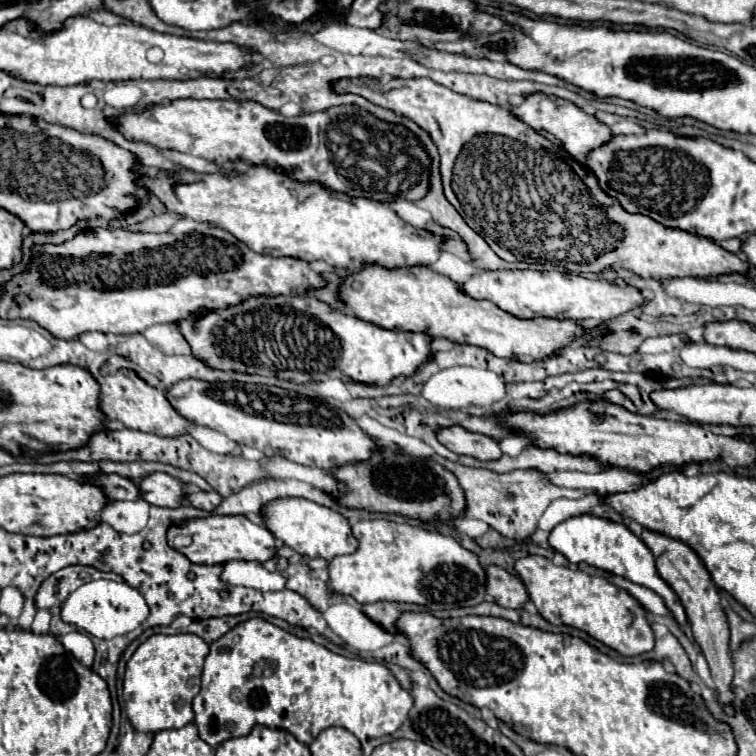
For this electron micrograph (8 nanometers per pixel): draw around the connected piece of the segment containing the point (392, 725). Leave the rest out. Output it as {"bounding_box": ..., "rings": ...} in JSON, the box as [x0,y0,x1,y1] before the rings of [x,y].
{"bounding_box":[192,618,412,746],"rings":[[[250,618],[210,644],[210,652],[204,660],[202,690],[194,698],[192,708],[200,738],[212,746],[218,746],[230,738],[246,736],[256,724],[284,728],[302,744],[312,744],[312,740],[330,726],[342,726],[364,742],[366,738],[394,734],[412,708],[412,696],[400,688],[392,672],[380,662],[366,662],[360,658],[334,654],[308,638],[298,638],[284,632],[264,618]]]}

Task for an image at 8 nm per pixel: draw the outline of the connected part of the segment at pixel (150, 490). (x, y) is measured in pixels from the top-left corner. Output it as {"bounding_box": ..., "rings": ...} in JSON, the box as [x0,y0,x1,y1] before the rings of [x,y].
{"bounding_box":[138,474,186,508],"rings":[[[150,474],[138,484],[140,492],[144,492],[144,500],[162,508],[178,508],[186,500],[186,490],[182,482],[170,474]]]}

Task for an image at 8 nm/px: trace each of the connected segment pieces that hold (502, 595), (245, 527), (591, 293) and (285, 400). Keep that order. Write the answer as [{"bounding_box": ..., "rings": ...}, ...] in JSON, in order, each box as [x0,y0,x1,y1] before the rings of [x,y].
[{"bounding_box":[488,566,530,608],"rings":[[[488,566],[488,594],[504,608],[522,608],[530,596],[524,582],[500,566]]]},{"bounding_box":[168,514,276,564],"rings":[[[212,514],[208,518],[188,520],[186,524],[172,526],[168,530],[168,544],[196,564],[226,564],[232,560],[266,562],[276,556],[274,534],[264,526],[256,526],[246,516],[216,516],[216,514]]]},{"bounding_box":[460,270,644,324],"rings":[[[482,270],[474,274],[468,282],[460,284],[462,292],[476,300],[490,300],[504,312],[532,320],[538,316],[572,320],[576,324],[600,324],[610,318],[616,318],[644,302],[642,294],[632,288],[618,288],[606,280],[588,280],[578,274],[568,272],[532,272],[532,270]]]},{"bounding_box":[168,380,378,470],"rings":[[[182,380],[182,382],[172,386],[172,390],[168,392],[168,400],[182,416],[186,416],[188,420],[192,420],[200,426],[208,426],[216,432],[222,432],[238,444],[258,448],[266,456],[282,456],[290,462],[304,464],[304,466],[334,470],[334,468],[342,468],[346,464],[364,462],[364,460],[372,458],[372,454],[378,448],[376,440],[370,434],[366,434],[356,424],[356,420],[350,418],[344,410],[334,408],[320,398],[308,398],[308,396],[302,396],[298,392],[278,388],[278,386],[244,384],[244,382],[210,384],[210,382],[202,382],[202,380]]]}]

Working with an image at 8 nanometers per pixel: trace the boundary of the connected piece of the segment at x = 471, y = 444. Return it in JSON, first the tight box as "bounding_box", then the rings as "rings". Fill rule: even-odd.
{"bounding_box":[438,426,502,460],"rings":[[[460,426],[440,430],[438,440],[452,452],[472,456],[476,460],[500,460],[502,458],[502,452],[500,452],[500,446],[496,440],[492,440],[490,436],[484,436],[484,434],[468,432]]]}

